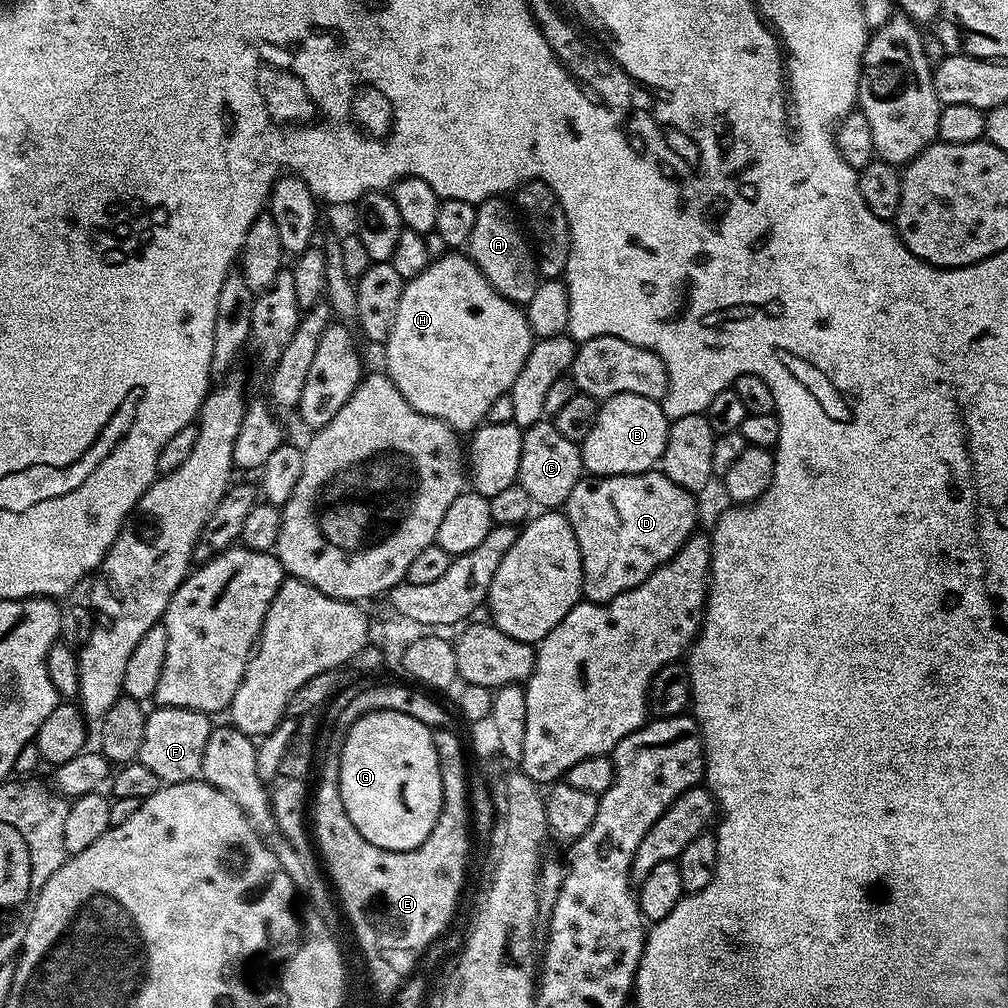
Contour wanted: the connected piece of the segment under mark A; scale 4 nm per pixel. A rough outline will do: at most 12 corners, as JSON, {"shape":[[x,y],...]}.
{"shape":[[476,205],[466,255],[502,298],[526,306],[536,257],[513,205]]}

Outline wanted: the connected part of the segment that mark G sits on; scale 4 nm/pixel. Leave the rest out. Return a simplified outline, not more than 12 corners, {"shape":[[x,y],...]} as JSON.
{"shape":[[367,712],[341,746],[366,842],[409,852],[444,807],[433,729]]}

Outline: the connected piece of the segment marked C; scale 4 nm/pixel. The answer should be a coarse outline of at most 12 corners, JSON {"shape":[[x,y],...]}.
{"shape":[[540,419],[523,429],[518,483],[544,510],[585,475],[580,445]]}

